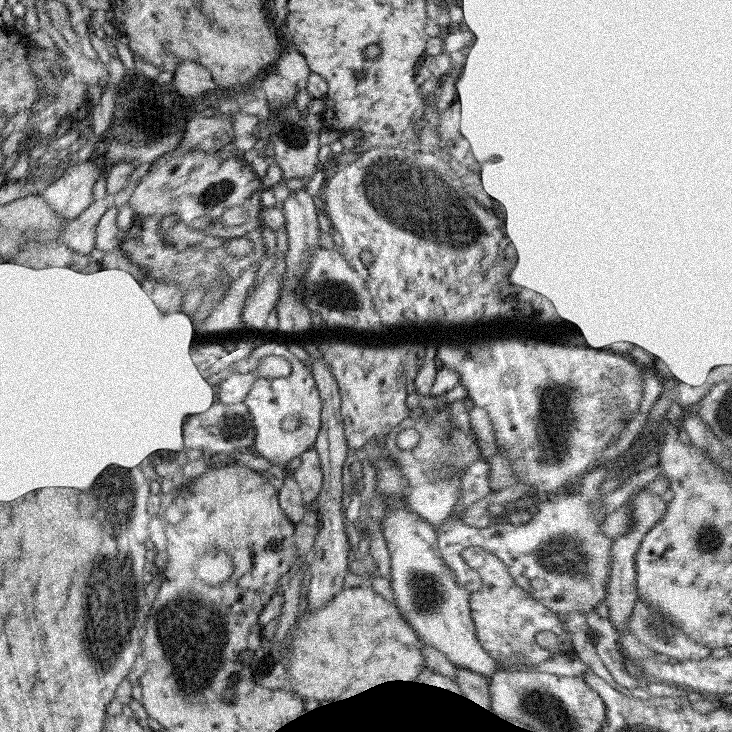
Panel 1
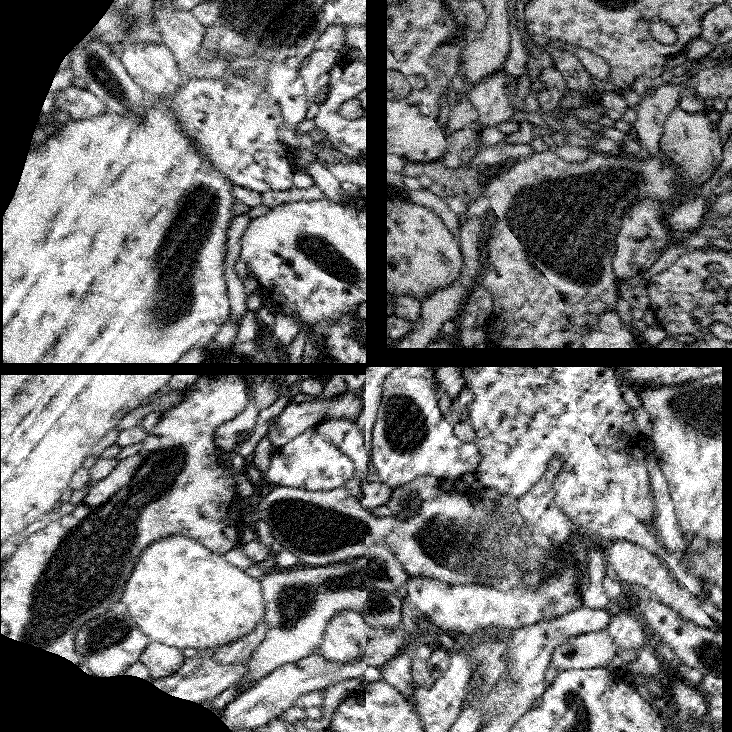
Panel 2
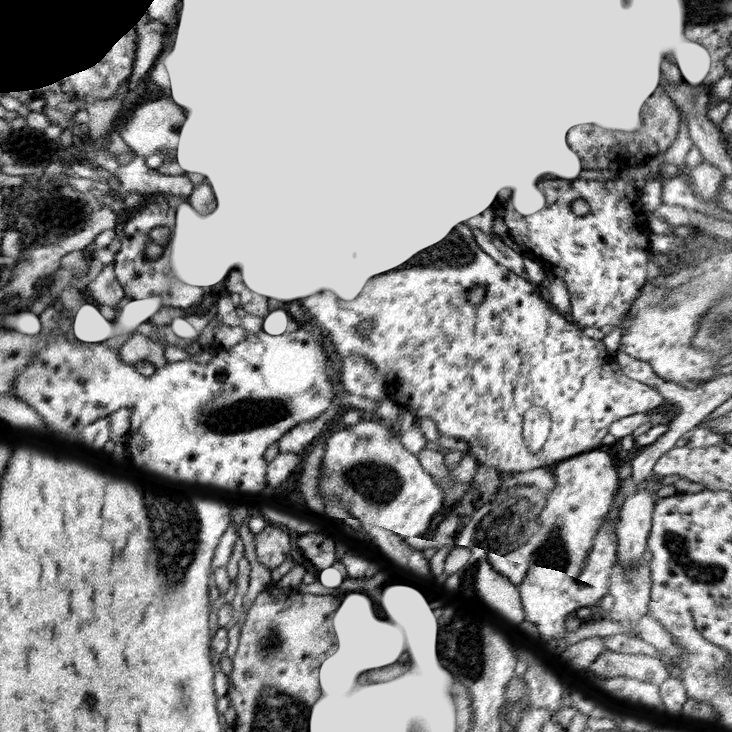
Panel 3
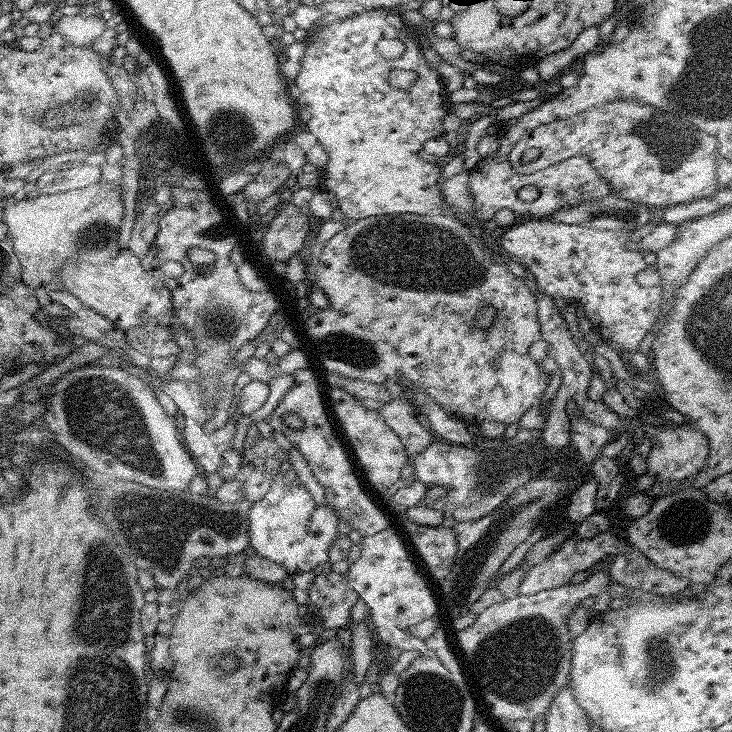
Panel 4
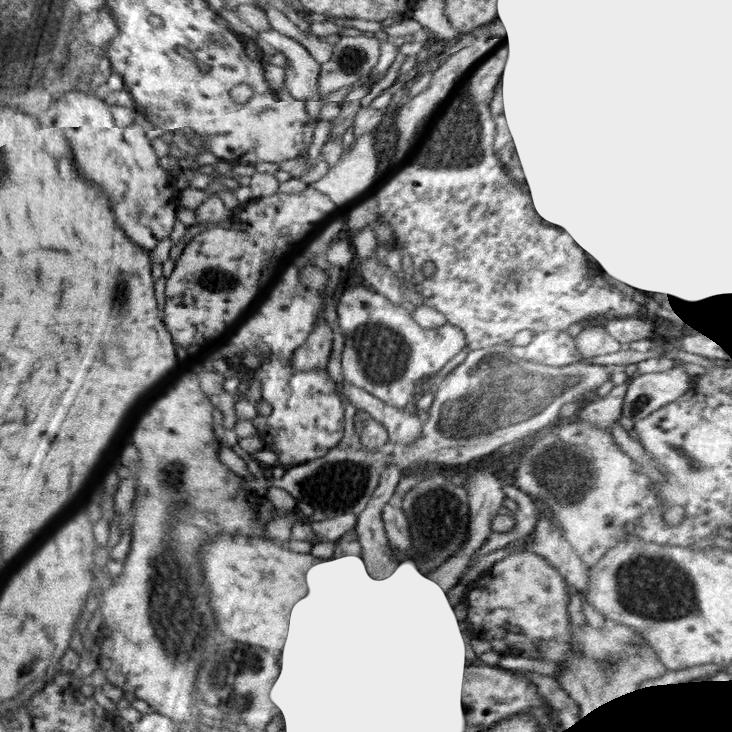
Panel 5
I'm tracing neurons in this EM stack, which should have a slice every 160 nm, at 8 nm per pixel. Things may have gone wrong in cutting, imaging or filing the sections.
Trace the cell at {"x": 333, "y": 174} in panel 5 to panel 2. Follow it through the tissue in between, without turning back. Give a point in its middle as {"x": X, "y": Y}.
{"x": 445, "y": 305}

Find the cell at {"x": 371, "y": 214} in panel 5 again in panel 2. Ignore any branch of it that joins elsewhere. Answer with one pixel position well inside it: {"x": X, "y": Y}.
{"x": 477, "y": 310}

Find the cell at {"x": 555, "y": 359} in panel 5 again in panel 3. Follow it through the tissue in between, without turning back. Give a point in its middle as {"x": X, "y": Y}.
{"x": 536, "y": 426}

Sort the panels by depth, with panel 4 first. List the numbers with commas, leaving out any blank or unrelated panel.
4, 1, 3, 2, 5

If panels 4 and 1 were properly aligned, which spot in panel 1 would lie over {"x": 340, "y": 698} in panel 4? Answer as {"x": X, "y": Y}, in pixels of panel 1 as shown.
{"x": 322, "y": 605}

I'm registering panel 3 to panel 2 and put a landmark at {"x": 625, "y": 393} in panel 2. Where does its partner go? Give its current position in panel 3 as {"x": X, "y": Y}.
{"x": 576, "y": 330}

